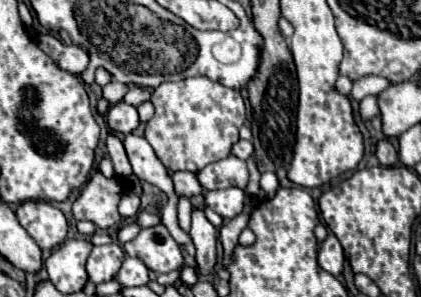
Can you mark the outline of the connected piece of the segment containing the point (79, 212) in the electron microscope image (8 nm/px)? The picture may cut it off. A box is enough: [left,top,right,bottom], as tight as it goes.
[73,170,127,230]

